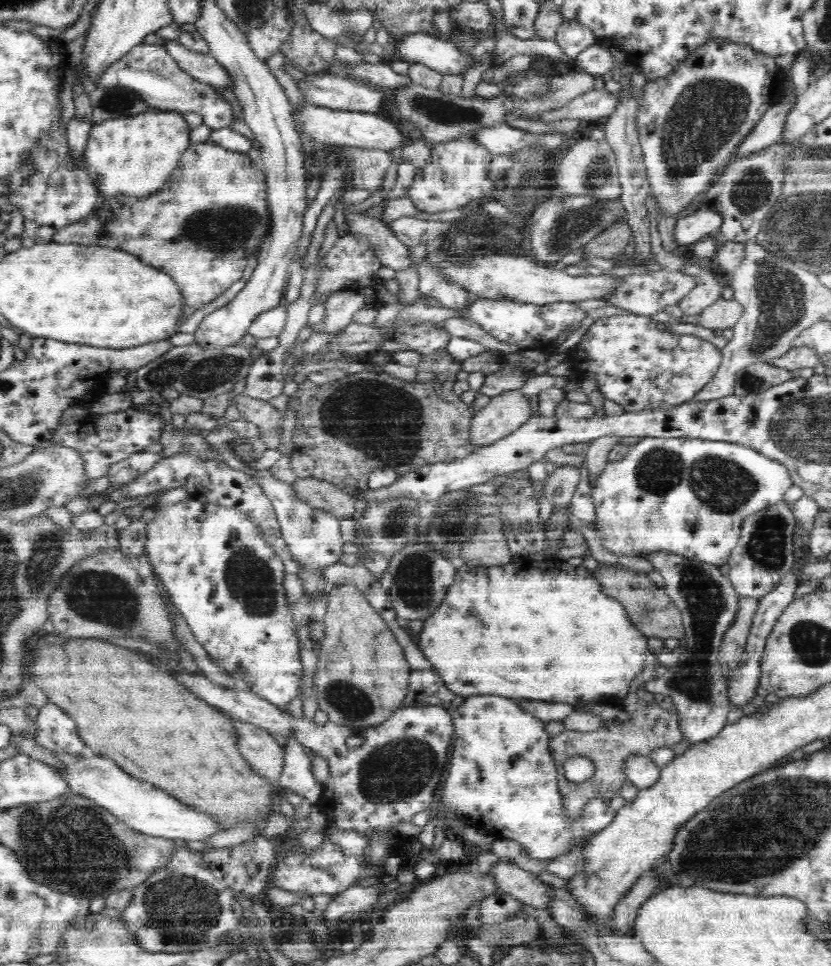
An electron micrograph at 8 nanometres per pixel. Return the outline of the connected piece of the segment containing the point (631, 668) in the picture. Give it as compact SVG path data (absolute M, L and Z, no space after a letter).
M523 559L522 562L514 561L504 566L481 567L462 565L455 573L452 586L448 589L448 594L442 606L436 614L425 620L424 632L419 636L418 646L423 650L428 660L433 662L438 676L444 680L446 688L459 694L461 697L472 696L474 694L500 695L509 699L528 698L530 700L540 700L549 703L564 703L572 705L574 708L584 704L584 702L614 703L621 705L626 698L632 685L638 683L637 677L641 672L650 671L655 678L660 678L666 674L667 669L658 661L658 655L651 653L648 649L648 636L640 629L636 628L631 621L627 607L607 594L604 590L602 579L596 573L588 570L585 566L573 567L562 560L552 560L549 563L529 563Z

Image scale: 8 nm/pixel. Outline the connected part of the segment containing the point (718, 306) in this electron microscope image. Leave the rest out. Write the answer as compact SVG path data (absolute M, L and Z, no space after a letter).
M721 298L705 308L696 318L696 326L708 328L708 330L728 330L732 328L741 317L742 308L735 301Z

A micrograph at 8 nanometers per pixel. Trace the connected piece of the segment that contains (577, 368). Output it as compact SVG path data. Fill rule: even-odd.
M630 312L594 321L583 339L571 349L569 363L573 366L573 375L597 379L604 397L616 402L623 411L640 411L680 405L694 400L715 377L721 365L721 358L721 350L709 341L694 335L662 331L649 316Z

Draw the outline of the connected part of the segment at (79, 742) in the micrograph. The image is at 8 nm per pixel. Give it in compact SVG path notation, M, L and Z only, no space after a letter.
M46 702L37 716L39 733L35 738L37 744L52 750L71 751L81 754L85 741L80 736L75 719L55 702Z

